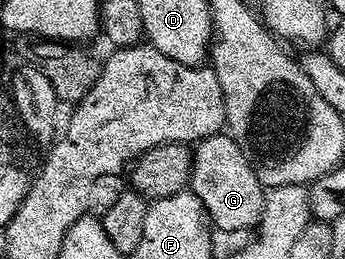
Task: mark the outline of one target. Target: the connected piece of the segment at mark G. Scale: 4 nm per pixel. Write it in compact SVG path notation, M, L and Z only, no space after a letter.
M230 134L210 135L194 144L189 191L200 199L211 223L218 230L220 227L223 231L250 232L258 228L265 188L259 182L257 173L253 173L245 153Z

